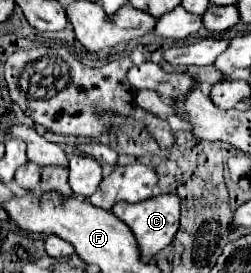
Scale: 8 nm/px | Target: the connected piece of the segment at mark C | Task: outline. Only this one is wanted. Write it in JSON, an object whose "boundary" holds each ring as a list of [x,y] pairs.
{"boundary":[[[158,194],[152,196],[144,202],[116,202],[116,206],[112,206],[112,214],[118,216],[136,236],[138,246],[140,246],[140,254],[146,256],[154,256],[158,254],[162,248],[166,248],[174,234],[178,232],[178,224],[180,224],[180,196],[178,194]]]}

